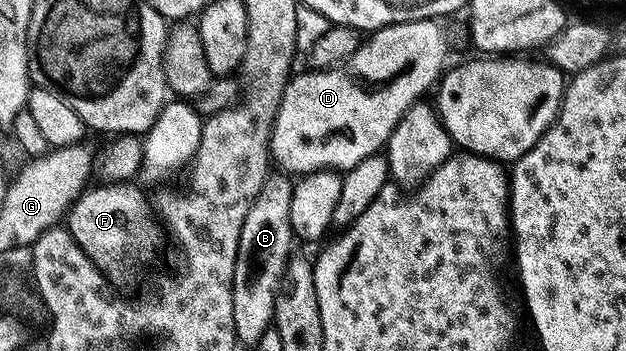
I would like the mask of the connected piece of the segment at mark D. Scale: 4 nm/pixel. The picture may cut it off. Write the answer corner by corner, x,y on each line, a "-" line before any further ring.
424,18
372,31
366,37
369,39
366,42
364,39
353,54
353,74
341,70
345,68
317,70
314,74
294,73
285,84
267,141
272,161
278,166
276,169
289,176
314,174
316,170
344,172
355,168
355,164
359,164
359,160
369,154
384,151
400,118
412,105
424,99
428,90
429,94
437,86
446,69
445,53
449,50
449,42
441,26
444,25
440,21

